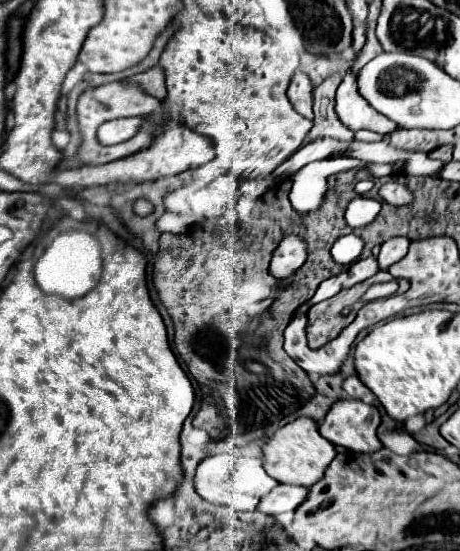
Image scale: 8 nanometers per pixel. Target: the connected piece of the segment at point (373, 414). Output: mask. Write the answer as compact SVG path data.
M355 398L337 400L319 426L323 438L351 452L375 452L381 448L377 428L381 424L379 408Z

